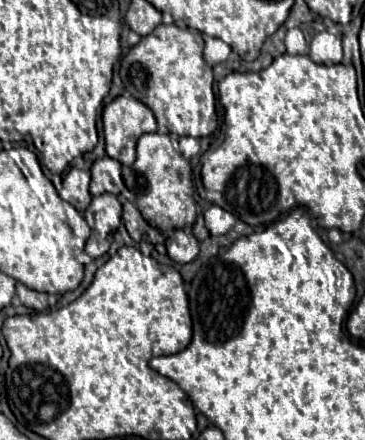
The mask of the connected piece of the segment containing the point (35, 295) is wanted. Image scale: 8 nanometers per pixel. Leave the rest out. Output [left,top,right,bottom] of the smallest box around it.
[16,284,56,310]

